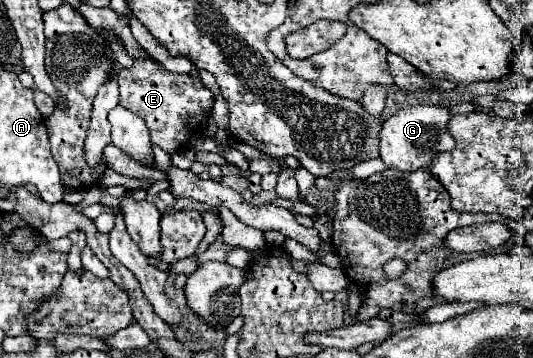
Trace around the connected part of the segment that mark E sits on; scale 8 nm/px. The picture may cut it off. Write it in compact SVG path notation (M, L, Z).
M141 51L141 57L135 57L131 67L119 71L117 83L121 91L119 105L133 111L147 123L151 141L165 153L171 155L177 149L189 147L191 139L205 135L207 111L213 109L215 97L199 77L193 79L191 75L171 73L157 59L147 55L147 51Z

